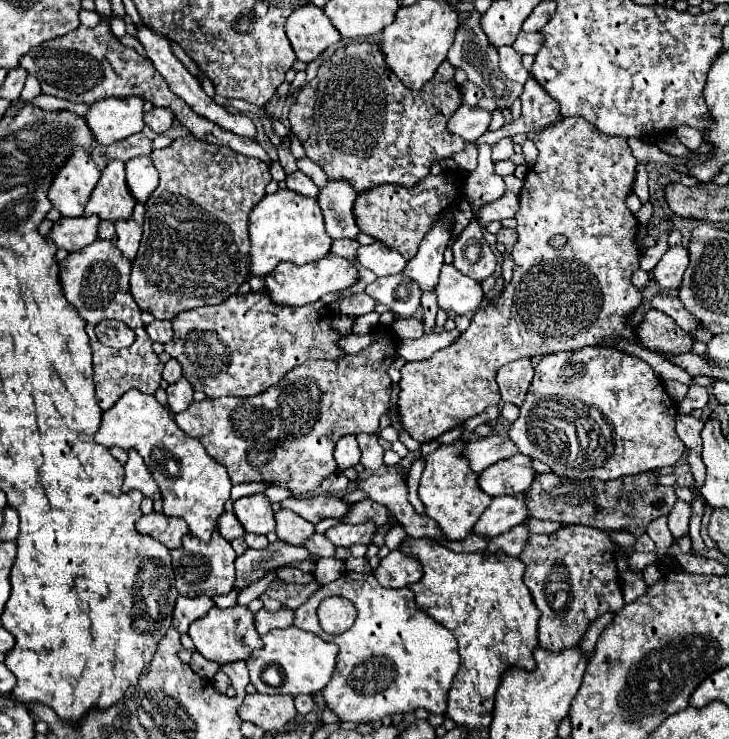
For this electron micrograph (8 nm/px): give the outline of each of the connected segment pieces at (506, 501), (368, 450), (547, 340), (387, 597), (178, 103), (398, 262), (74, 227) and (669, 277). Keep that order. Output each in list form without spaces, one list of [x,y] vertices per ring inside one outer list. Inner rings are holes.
[[[503,495],[503,497],[495,497],[491,501],[491,505],[485,509],[483,517],[477,521],[473,533],[493,539],[509,529],[513,529],[515,525],[523,523],[527,519],[527,505],[525,505],[525,497],[517,497],[517,495]]]
[[[357,435],[359,447],[361,447],[361,465],[365,469],[381,469],[383,467],[383,447],[377,443],[377,435]]]
[[[569,117],[535,133],[533,143],[539,149],[539,157],[525,175],[519,193],[521,205],[515,215],[519,225],[517,243],[511,251],[511,259],[515,261],[511,283],[503,289],[495,305],[475,311],[469,329],[461,333],[455,343],[437,351],[429,359],[405,363],[401,367],[397,411],[403,429],[419,443],[437,439],[469,417],[483,413],[489,405],[501,405],[495,373],[499,367],[519,357],[575,351],[589,345],[607,347],[613,339],[639,343],[635,327],[627,323],[629,315],[641,305],[641,291],[631,283],[631,275],[639,267],[639,253],[635,249],[639,223],[625,205],[625,197],[635,181],[637,159],[633,157],[627,139],[603,135],[591,123],[579,117]],[[553,235],[567,237],[567,243],[559,249],[551,247],[549,239]]]
[[[345,571],[337,581],[323,585],[317,589],[297,611],[295,611],[295,627],[303,631],[311,631],[319,635],[321,639],[335,643],[339,647],[337,655],[337,665],[333,671],[331,681],[327,687],[321,691],[325,697],[327,707],[331,707],[341,721],[373,721],[373,719],[383,719],[385,715],[393,713],[407,713],[415,711],[417,707],[427,709],[429,713],[443,713],[447,709],[447,691],[451,687],[451,681],[459,669],[459,653],[457,653],[457,641],[455,637],[439,625],[435,619],[431,619],[427,613],[423,613],[415,605],[415,595],[411,593],[409,587],[403,589],[385,589],[377,583],[377,579],[371,573],[353,573]],[[341,595],[345,599],[351,599],[351,603],[357,609],[357,619],[355,623],[341,635],[327,635],[319,627],[317,621],[317,607],[325,597]]]
[[[99,23],[95,29],[77,27],[75,31],[63,35],[63,37],[45,41],[45,43],[33,47],[29,53],[25,53],[19,61],[19,65],[27,73],[31,73],[39,79],[41,93],[45,93],[45,95],[53,95],[53,97],[67,99],[71,103],[85,103],[85,105],[93,105],[105,97],[137,95],[137,97],[143,97],[145,101],[151,101],[155,107],[171,109],[173,115],[193,133],[195,139],[229,147],[239,155],[253,157],[253,159],[259,159],[259,161],[271,165],[267,151],[259,143],[249,141],[245,137],[237,137],[231,131],[219,129],[219,125],[207,121],[205,117],[199,117],[193,109],[187,109],[187,103],[181,97],[175,97],[175,93],[171,93],[171,89],[167,89],[167,81],[163,81],[163,77],[159,77],[159,71],[155,69],[155,65],[151,65],[151,61],[147,61],[147,57],[141,57],[135,49],[125,47],[117,37],[113,37],[109,33],[107,23]]]
[[[381,241],[371,245],[361,245],[357,251],[357,261],[365,269],[373,271],[377,277],[401,273],[401,269],[407,265],[407,259],[403,259],[399,251],[383,245]]]
[[[63,217],[53,223],[53,229],[49,231],[47,239],[53,241],[57,249],[73,253],[91,245],[97,239],[97,227],[99,217]]]
[[[669,247],[667,253],[661,257],[661,261],[653,269],[653,279],[661,289],[677,291],[681,287],[683,273],[689,265],[689,253],[685,247]]]

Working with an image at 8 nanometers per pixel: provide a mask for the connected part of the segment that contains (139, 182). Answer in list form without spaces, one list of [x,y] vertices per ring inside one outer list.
[[[141,155],[141,157],[127,161],[125,171],[127,171],[129,193],[133,195],[133,199],[137,203],[145,203],[147,197],[151,195],[151,191],[155,191],[155,187],[159,185],[159,175],[157,175],[149,155]]]

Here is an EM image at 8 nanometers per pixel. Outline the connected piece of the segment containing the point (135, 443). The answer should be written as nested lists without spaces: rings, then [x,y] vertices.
[[[129,389],[107,411],[103,411],[101,427],[95,433],[95,441],[105,447],[121,447],[125,451],[135,449],[151,475],[155,477],[161,497],[163,513],[167,517],[181,517],[189,525],[189,533],[201,541],[209,541],[217,525],[217,519],[225,513],[231,481],[223,465],[207,455],[203,445],[185,435],[171,417],[171,411],[155,401],[153,395],[143,395],[137,389]]]

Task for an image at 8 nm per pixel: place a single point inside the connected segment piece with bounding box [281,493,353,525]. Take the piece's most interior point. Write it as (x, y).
(323, 506)

